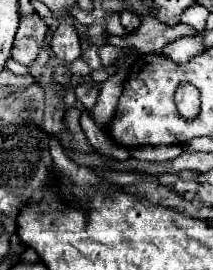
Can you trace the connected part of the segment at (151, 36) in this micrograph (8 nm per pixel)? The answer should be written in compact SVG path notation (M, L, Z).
M147 16L141 20L141 26L135 34L127 34L127 36L105 34L105 40L117 48L135 48L141 54L161 54L165 44L181 36L195 36L195 34L197 34L195 28L187 24L179 22L177 26L165 26L157 22L153 16Z

